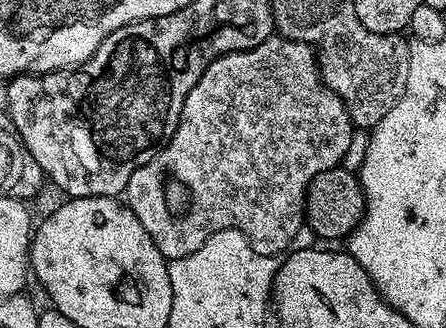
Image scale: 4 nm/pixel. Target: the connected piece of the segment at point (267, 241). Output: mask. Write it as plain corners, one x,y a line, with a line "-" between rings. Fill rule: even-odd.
272,36
272,37
270,37
270,38
267,38
267,39
265,39
265,41
263,41
263,42
262,42
262,43
261,43
261,44
257,44
257,45
256,45
256,46
254,46
254,47
253,47
253,48
249,48
249,49
248,49
248,50
234,50
234,51
233,51
233,53
231,53
231,54
223,54
223,55
221,55
221,57
220,57
220,58
218,58
218,59
217,59
217,60
213,60
213,61
212,61
212,62
210,62
210,63
209,63
209,65
207,65
207,67
206,67
206,68
205,68
205,72
204,72
204,73
203,73
203,75
202,75
202,76
201,76
201,80
197,80
197,84
193,84
193,88
192,88
192,89
191,89
191,91
190,91
190,92
189,92
189,96
185,96
185,104
184,104
184,105
183,105
183,107
182,107
182,108
181,108
181,116
180,116
180,117
179,117
179,123
178,123
178,124
177,124
177,128
176,128
176,129
175,129
175,131
174,131
174,132
173,132
173,136
172,136
172,137
171,137
171,139
170,139
170,140
168,140
168,142
167,142
167,144
166,144
166,146
164,146
164,147
163,147
163,149
162,149
162,150
160,150
160,151
159,151
159,154
158,154
158,155
157,155
157,156
156,156
156,157
155,157
155,159
153,159
153,161
152,161
152,162
150,162
150,163
149,163
149,164
145,164
145,165
144,165
144,166
142,166
142,167
141,167
141,168
137,168
137,172
133,172
133,176
129,176
129,184
128,184
128,185
127,185
127,189
126,189
126,191
125,191
125,202
126,202
126,205
128,205
128,206
130,206
130,208
131,208
131,210
132,210
132,212
133,212
133,213
135,213
135,215
136,215
136,216
137,216
137,220
141,220
141,228
145,228
145,232
149,232
149,236
150,236
150,237
151,237
151,239
152,239
152,240
153,240
153,244
157,244
157,248
158,248
158,249
159,249
159,251
161,251
161,253
162,253
162,254
163,254
163,257
164,257
164,258
166,258
166,259
168,259
168,260
170,260
170,259
172,259
172,258
184,258
184,257
185,257
185,256
189,256
189,255
190,255
190,254
192,254
192,253
193,253
193,252
197,252
197,248
201,248
201,247
202,247
202,246
203,246
203,245
204,245
204,244
205,244
205,240
209,240
209,236
213,236
213,235
214,235
214,234
216,234
216,233
217,233
217,232
221,232
221,231
222,231
222,230
240,230
240,231
241,231
241,232
242,232
242,233
243,233
243,235
245,235
245,237
247,237
247,239
248,239
248,240
249,240
249,244
250,244
250,245
251,245
251,247
252,247
252,248
253,248
253,249
255,249
255,250
256,250
256,251
257,251
257,252
261,252
261,253
262,253
262,254
270,254
270,255
272,255
272,256
279,256
279,255
282,255
282,254
283,254
283,253
284,253
284,251
286,251
286,250
287,250
287,249
288,249
288,247
290,247
290,246
291,246
291,245
292,245
292,243
294,243
294,242
295,242
295,241
296,241
296,239
298,239
298,237
299,237
299,230
300,230
300,229
301,229
301,227
303,227
303,225
305,225
305,207
306,207
306,205
307,205
307,189
308,189
308,188
309,188
309,184
310,184
310,183
311,183
311,181
313,181
313,180
314,180
314,178
315,178
315,177
317,177
317,176
318,176
318,175
319,175
319,174
320,174
320,173
321,173
321,172
329,172
329,171
330,171
330,170
333,170
333,169
336,169
336,167
338,167
338,166
339,166
339,165
340,165
340,163
342,163
342,160
343,160
343,157
345,157
345,155
346,155
346,152
348,152
348,151
349,151
349,146
350,146
350,140
351,140
351,134
352,134
352,131
353,131
353,123
352,123
352,121
351,121
351,117
350,117
350,116
349,116
349,112
348,112
348,111
347,111
347,109
346,109
346,108
345,108
345,104
344,104
344,103
343,103
343,102
342,102
342,101
341,101
341,100
340,100
340,98
339,98
339,97
337,97
337,95
335,95
335,93
334,93
334,92
332,92
332,91
331,91
331,90
330,90
330,88
329,88
329,87
327,87
327,86
326,86
326,85
325,85
325,83
324,83
324,82
323,82
323,77
322,77
322,76
320,76
320,74
319,74
319,60
318,60
318,57
317,57
317,55
316,55
316,52
315,52
315,50
314,50
314,48
312,48
312,47
311,47
311,46
310,46
310,45
309,45
309,44
305,44
305,43
304,43
304,42
298,42
298,41
297,41
297,40
289,40
289,39
288,39
288,38
280,38
280,37
278,37
278,36
-
161,160
207,160
207,162
217,162
217,186
213,186
213,178
215,178
215,174
213,174
213,170
215,170
215,168
213,168
213,166
215,166
215,164
211,164
211,166
209,166
209,168
207,168
207,164
191,164
191,166
189,166
189,170
193,170
193,172
187,172
187,174
189,174
189,176
177,176
177,174
175,174
175,172
173,172
173,170
171,170
171,172
169,172
169,170
165,170
165,168
167,168
167,166
163,166
163,164
161,164
161,166
159,166
159,162
161,162
-
207,176
209,176
209,178
211,178
211,180
209,180
209,186
211,186
211,206
213,206
213,224
209,224
209,226
205,226
205,224
195,224
195,222
193,222
193,220
191,220
191,218
193,218
193,216
191,216
191,210
193,210
193,198
195,198
195,192
203,192
203,188
205,188
205,186
207,186
207,182
205,182
205,178
207,178
-
187,178
189,178
189,180
191,180
191,178
203,178
203,180
201,180
201,184
199,184
199,186
193,186
193,188
179,188
179,186
177,186
177,184
179,184
179,182
177,182
177,180
187,180

